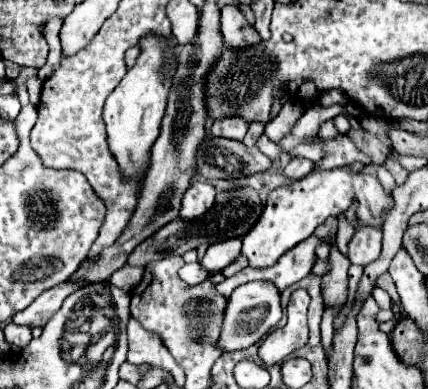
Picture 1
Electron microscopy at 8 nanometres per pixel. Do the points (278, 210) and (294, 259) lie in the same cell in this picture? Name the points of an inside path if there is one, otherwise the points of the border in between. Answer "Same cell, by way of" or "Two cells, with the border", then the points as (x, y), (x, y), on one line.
Two cells, with the border (249, 266), (258, 269), (273, 267), (276, 261), (284, 256), (284, 253), (290, 251), (300, 241), (304, 241), (310, 235), (315, 234)

